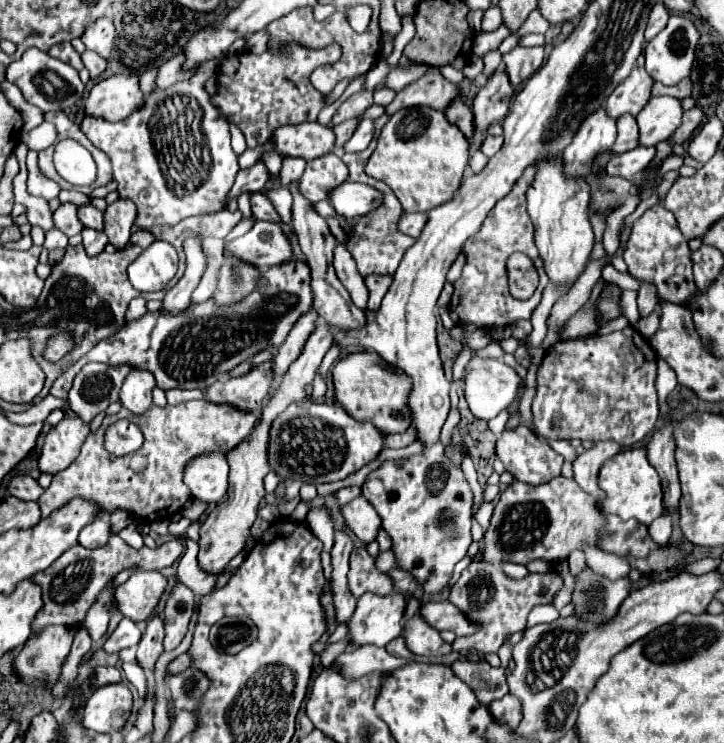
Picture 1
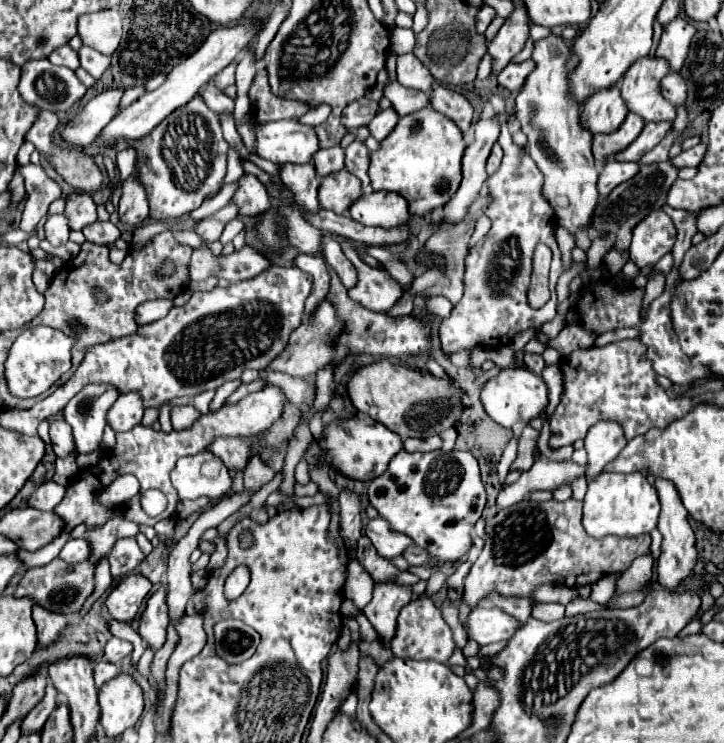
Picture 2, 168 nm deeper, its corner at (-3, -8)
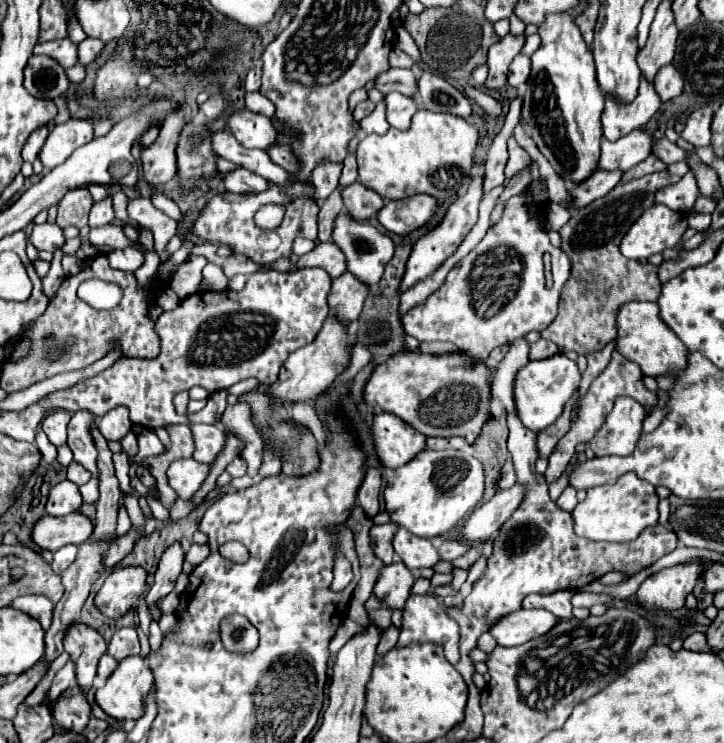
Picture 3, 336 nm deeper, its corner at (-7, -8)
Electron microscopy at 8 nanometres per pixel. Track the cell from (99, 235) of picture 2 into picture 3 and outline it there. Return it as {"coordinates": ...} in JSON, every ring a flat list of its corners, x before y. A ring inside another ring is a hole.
{"coordinates":[[112,197,94,203,94,209,90,211,90,227,102,227,110,225,114,221,114,211,112,211]]}

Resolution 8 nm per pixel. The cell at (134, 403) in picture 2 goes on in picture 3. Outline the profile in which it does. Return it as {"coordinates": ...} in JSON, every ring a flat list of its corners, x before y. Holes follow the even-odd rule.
{"coordinates":[[118,407,108,411,100,421,98,421,98,431,110,441,120,441,126,433,130,433,132,429,132,421,128,417,128,409,126,407]]}

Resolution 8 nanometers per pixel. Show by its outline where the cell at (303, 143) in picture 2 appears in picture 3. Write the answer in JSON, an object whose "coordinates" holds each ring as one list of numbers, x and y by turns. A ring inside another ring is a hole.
{"coordinates":[[232,111,228,117,228,129,246,147,268,151,278,143,278,127,272,119,252,111]]}

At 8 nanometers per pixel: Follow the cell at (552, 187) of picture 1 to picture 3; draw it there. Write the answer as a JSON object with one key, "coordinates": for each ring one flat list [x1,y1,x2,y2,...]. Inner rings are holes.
{"coordinates":[[568,13,546,17,546,21,538,27,538,35,542,43,538,51,532,55,532,73,526,83,526,91,522,93,522,119,526,121,528,129,532,129,530,135,538,145,540,153,552,165,552,169,558,171,558,175,564,181,578,185,586,181,594,171,598,171,600,141,602,141,600,115,604,111,604,93,600,91,596,81,592,53,586,41,582,39,578,27,574,25,574,19]]}

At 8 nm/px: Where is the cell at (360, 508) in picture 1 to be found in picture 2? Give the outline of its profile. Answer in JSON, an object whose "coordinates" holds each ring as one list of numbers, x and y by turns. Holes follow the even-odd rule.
{"coordinates":[[382,517,372,519,366,525,366,535,374,543,376,551,386,559,400,557,410,545,414,545,414,541,410,541,410,537,404,537,404,533,394,533]]}

